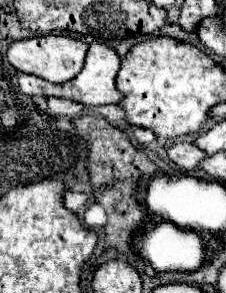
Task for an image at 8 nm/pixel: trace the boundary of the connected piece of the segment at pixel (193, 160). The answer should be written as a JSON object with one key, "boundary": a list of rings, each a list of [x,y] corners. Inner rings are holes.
{"boundary":[[[184,141],[184,143],[172,145],[172,147],[168,149],[168,157],[170,157],[178,167],[190,171],[190,169],[196,169],[196,167],[198,167],[198,163],[206,157],[206,153],[204,153],[198,145]]]}

